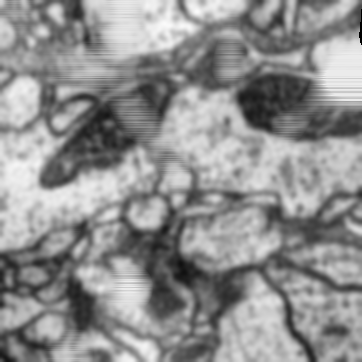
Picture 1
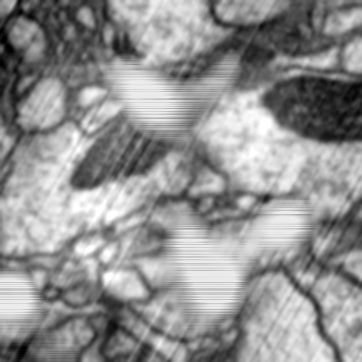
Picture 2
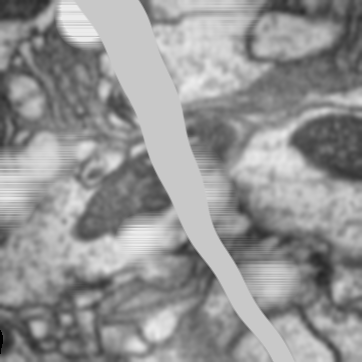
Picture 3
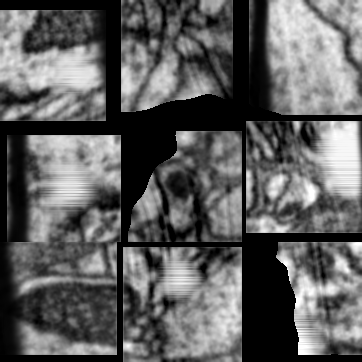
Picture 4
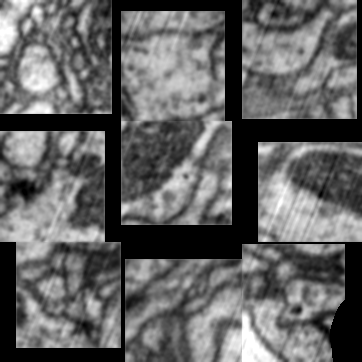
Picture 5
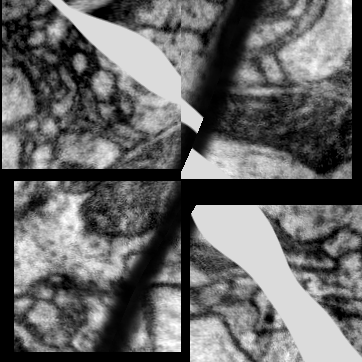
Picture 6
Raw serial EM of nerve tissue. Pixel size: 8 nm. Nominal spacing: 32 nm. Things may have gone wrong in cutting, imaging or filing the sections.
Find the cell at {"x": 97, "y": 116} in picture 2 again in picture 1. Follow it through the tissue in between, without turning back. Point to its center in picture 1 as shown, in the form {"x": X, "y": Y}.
{"x": 68, "y": 115}

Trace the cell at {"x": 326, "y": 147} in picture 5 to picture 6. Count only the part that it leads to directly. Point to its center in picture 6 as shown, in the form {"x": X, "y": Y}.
{"x": 279, "y": 147}

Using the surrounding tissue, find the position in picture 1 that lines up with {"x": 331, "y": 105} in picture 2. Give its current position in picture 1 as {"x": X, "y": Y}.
{"x": 303, "y": 102}

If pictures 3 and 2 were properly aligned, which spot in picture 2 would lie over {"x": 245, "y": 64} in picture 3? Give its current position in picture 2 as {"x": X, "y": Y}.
{"x": 211, "y": 28}

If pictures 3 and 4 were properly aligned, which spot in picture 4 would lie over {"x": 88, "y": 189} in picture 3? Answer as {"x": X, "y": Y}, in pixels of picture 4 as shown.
{"x": 283, "y": 225}

